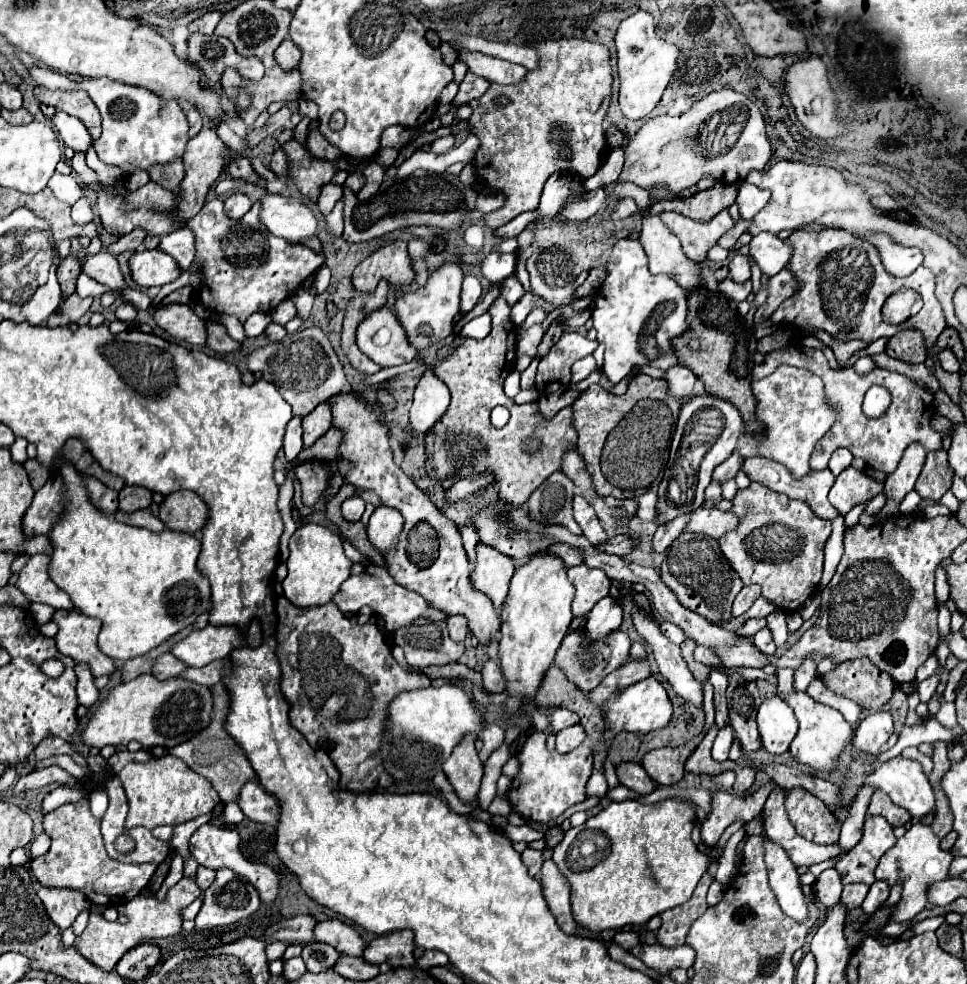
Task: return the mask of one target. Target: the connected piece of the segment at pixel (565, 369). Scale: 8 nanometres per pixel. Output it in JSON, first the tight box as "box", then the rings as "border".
{"box":[536,332,598,394],"border":[[[578,332],[562,334],[562,338],[550,350],[550,354],[542,358],[538,364],[538,374],[536,374],[538,392],[550,394],[560,388],[566,388],[570,384],[570,366],[576,360],[592,354],[596,348],[598,340],[588,340]]]}

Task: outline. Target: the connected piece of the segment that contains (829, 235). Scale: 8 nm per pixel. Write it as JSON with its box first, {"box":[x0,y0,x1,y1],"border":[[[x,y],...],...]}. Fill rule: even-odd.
{"box":[772,230,946,348],"border":[[[822,230],[822,232],[792,232],[786,242],[794,248],[786,268],[794,274],[798,288],[788,300],[784,300],[772,314],[774,324],[794,324],[798,330],[808,332],[808,328],[820,328],[838,340],[864,340],[874,342],[878,338],[891,338],[899,331],[914,328],[922,332],[926,348],[932,347],[946,328],[942,308],[934,296],[934,274],[920,266],[908,278],[890,278],[886,274],[878,250],[866,240],[856,238],[846,230]],[[903,288],[914,288],[922,294],[924,306],[904,324],[890,325],[882,321],[880,308],[884,300]]]}

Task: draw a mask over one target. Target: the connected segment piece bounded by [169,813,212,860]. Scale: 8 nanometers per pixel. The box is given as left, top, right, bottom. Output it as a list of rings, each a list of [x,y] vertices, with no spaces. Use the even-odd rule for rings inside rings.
[[[204,814],[174,827],[173,836],[170,840],[170,847],[178,852],[184,860],[186,860],[190,854],[189,840],[192,834],[202,825],[210,821],[212,814]]]

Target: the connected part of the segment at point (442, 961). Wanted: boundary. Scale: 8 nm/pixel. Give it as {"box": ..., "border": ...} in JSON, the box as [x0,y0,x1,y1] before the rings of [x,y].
{"box":[416,950,448,968],"border":[[[426,950],[422,958],[416,960],[418,968],[432,968],[432,966],[446,966],[448,964],[448,956],[438,952],[438,950]]]}

